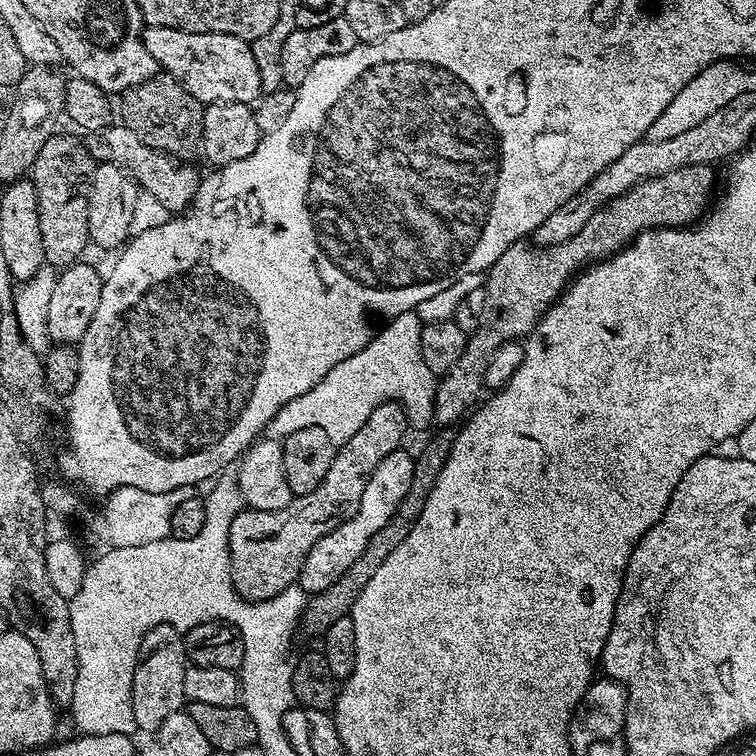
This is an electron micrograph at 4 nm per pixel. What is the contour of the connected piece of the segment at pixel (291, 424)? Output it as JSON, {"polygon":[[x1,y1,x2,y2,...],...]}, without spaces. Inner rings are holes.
{"polygon":[[415,311,398,314,398,318,388,321,361,352,346,358,346,362,338,362,338,366,306,394,286,402,269,422,267,435,283,438,294,434,294,430,318,426,332,444,339,446,358,434,358,426,368,421,377,406,389,402,399,403,411,427,412,424,416,428,431,425,438,378,430,366,426,366,426,358,422,358,420,339,423,329]]}

